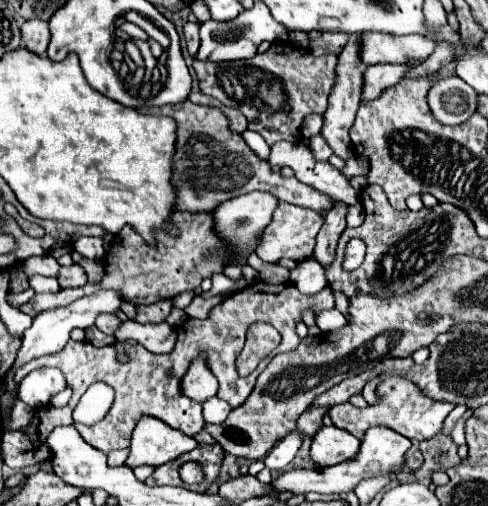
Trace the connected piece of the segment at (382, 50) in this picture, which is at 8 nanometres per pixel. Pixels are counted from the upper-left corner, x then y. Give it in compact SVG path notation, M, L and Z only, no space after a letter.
M360 35L360 59L366 67L376 63L420 63L434 51L434 43L422 35Z

